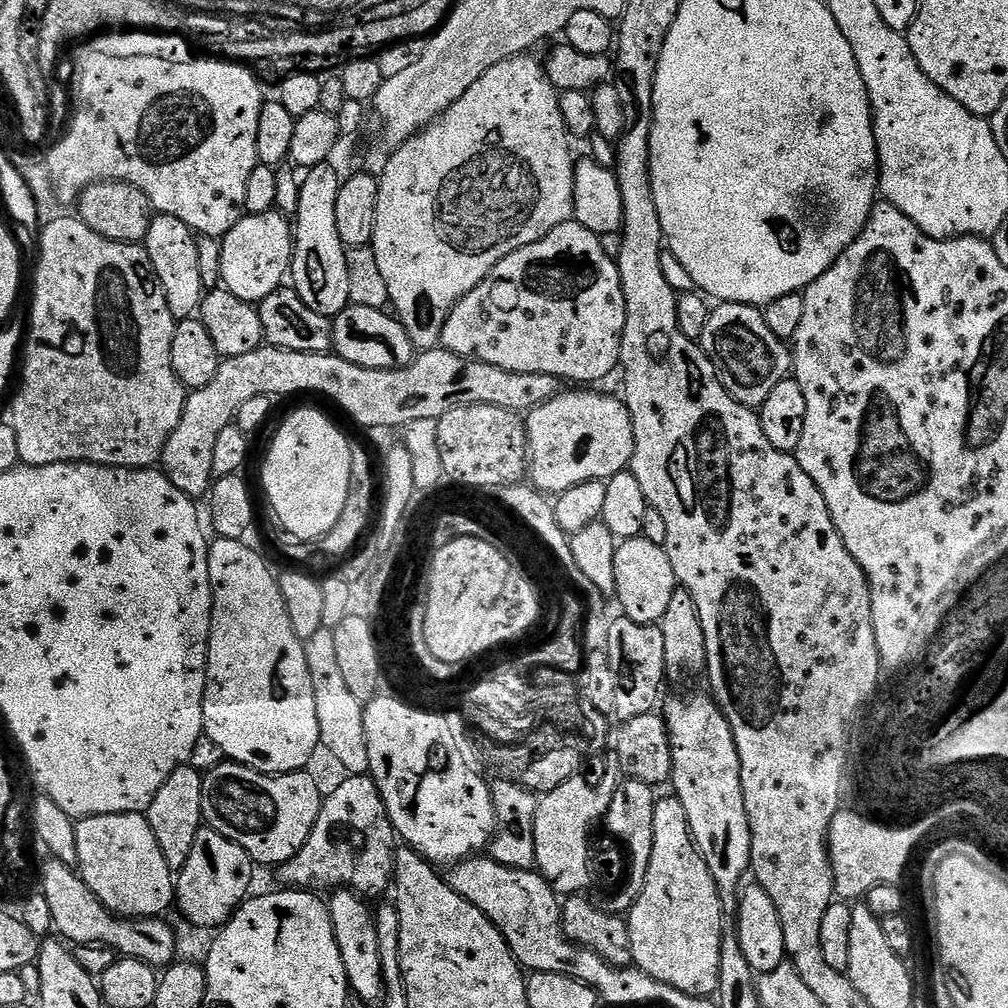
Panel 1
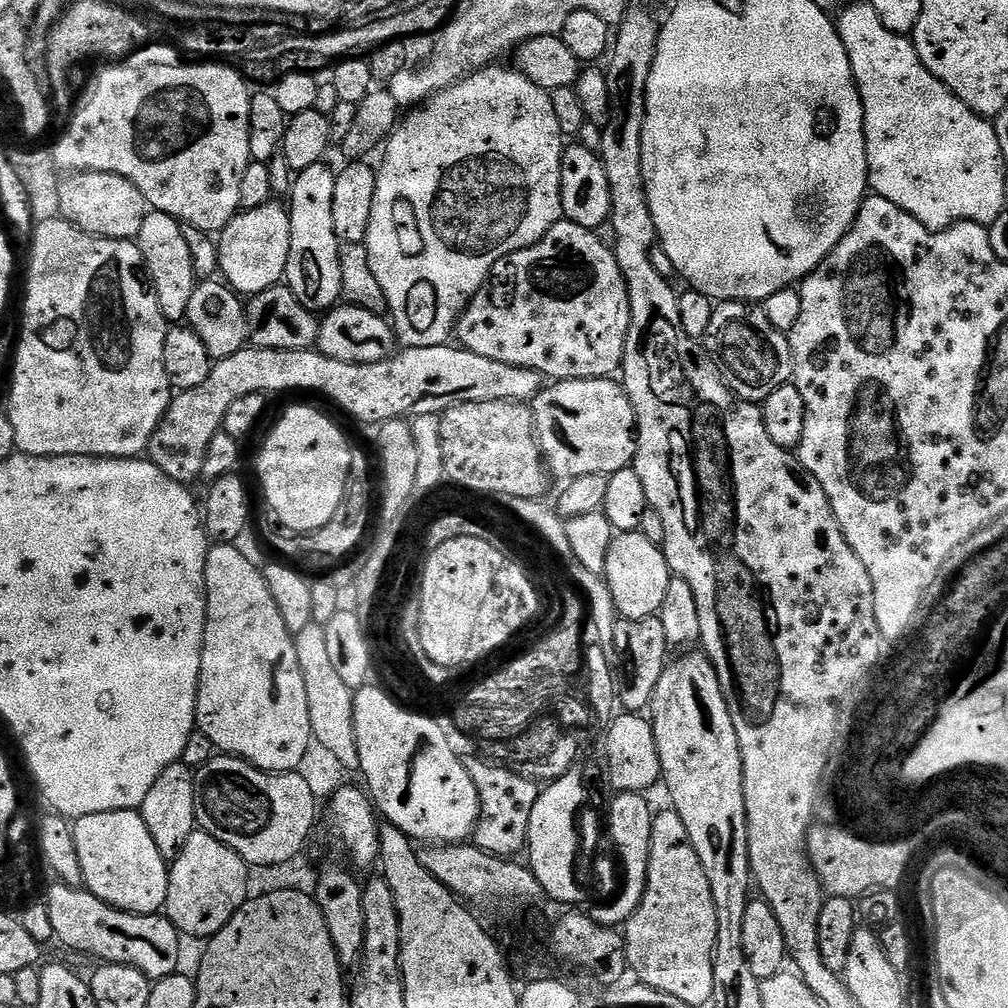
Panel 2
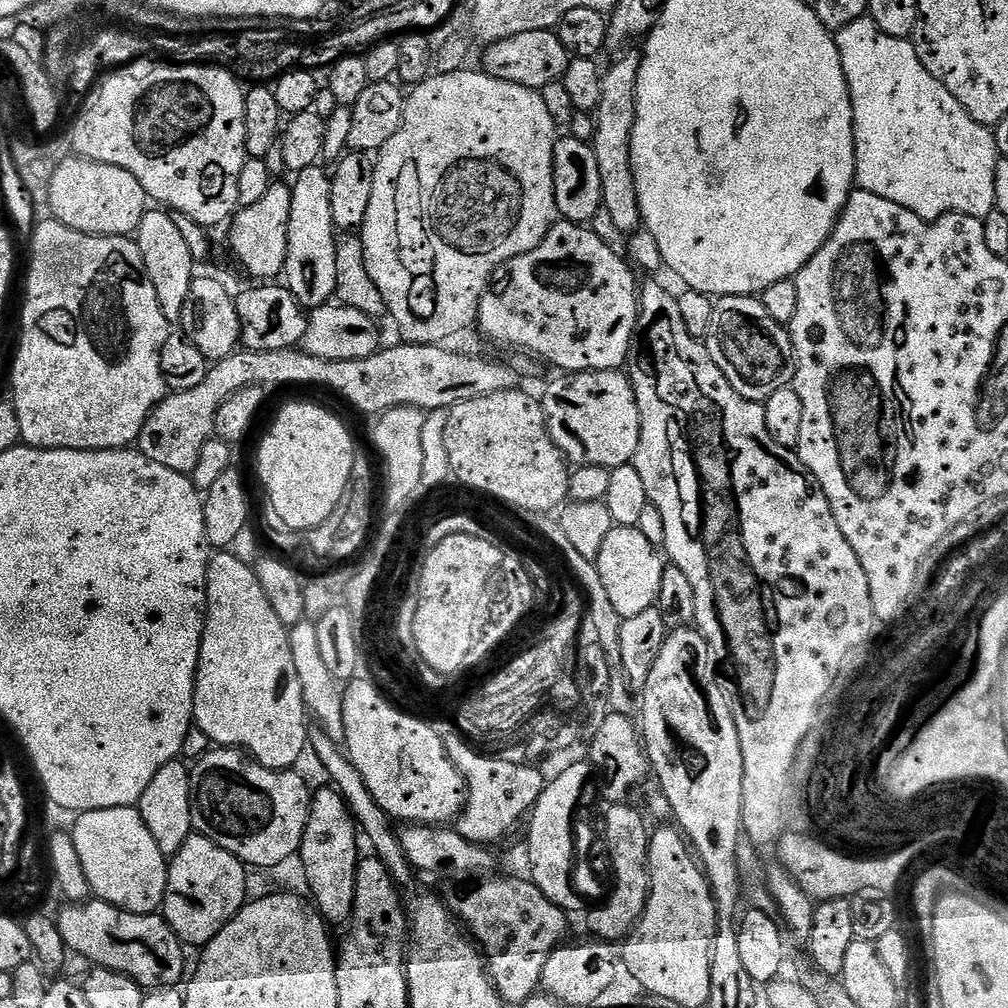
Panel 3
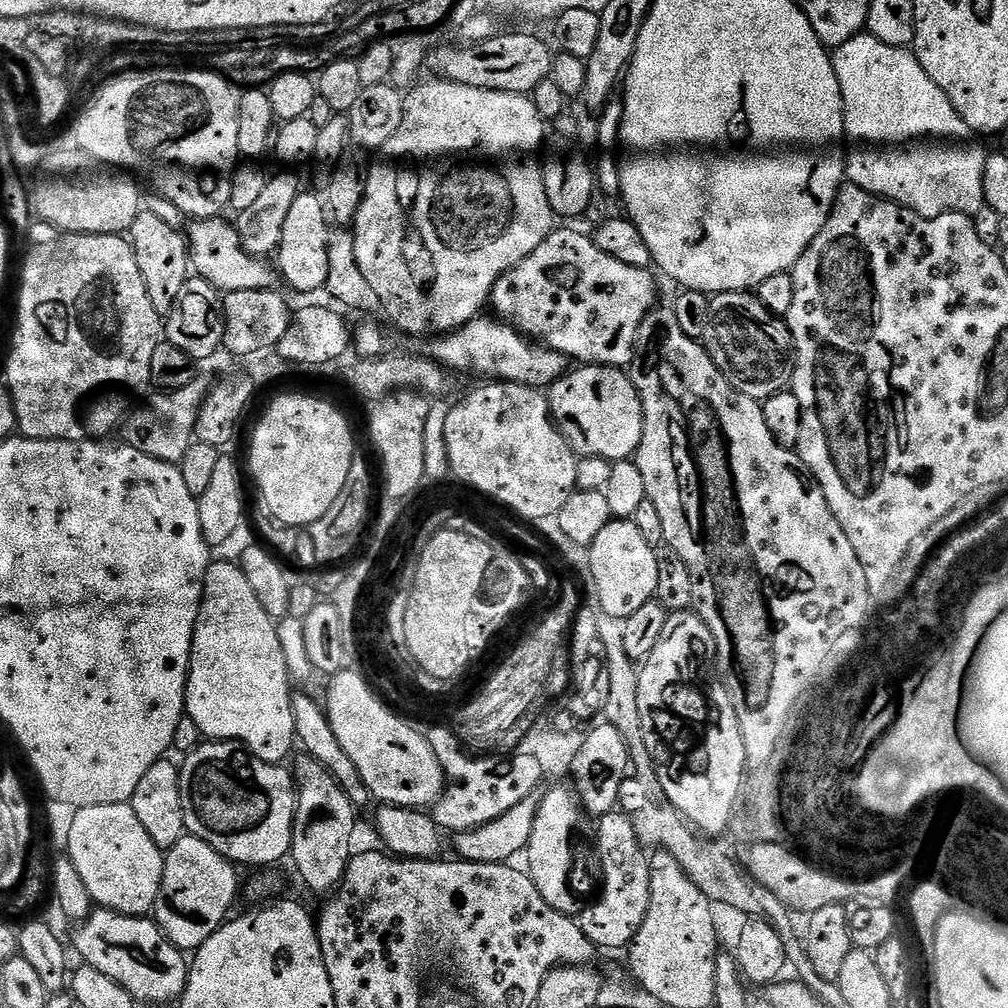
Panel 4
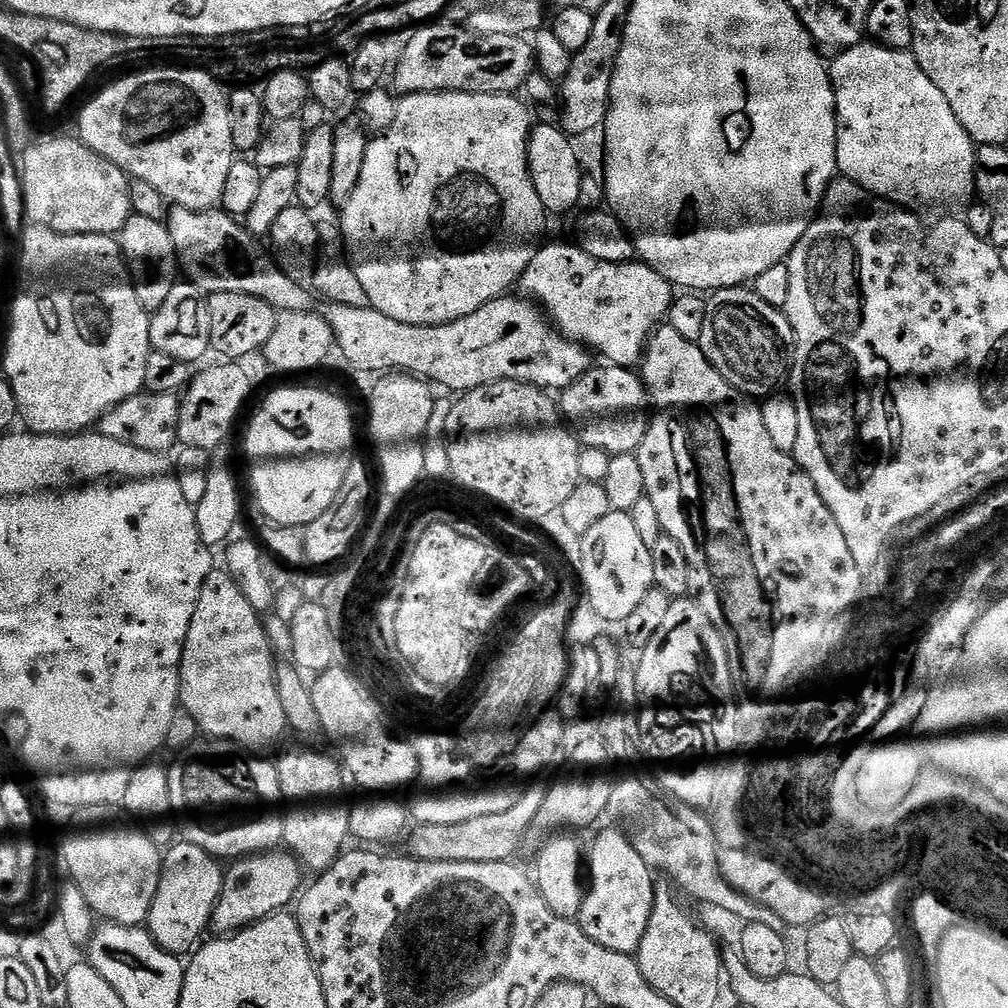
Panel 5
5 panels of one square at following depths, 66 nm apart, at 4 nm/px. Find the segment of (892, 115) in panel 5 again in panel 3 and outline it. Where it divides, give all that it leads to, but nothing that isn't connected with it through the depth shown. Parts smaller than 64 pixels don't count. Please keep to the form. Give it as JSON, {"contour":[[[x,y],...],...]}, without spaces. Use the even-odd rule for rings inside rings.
{"contour":[[[868,14],[839,29],[835,37],[854,106],[854,158],[859,191],[890,198],[890,202],[898,202],[910,214],[918,214],[918,218],[929,222],[951,212],[979,220],[995,212],[994,170],[1002,159],[996,133],[989,125],[974,122],[962,102],[922,66],[922,58],[918,58],[911,39],[886,34]]]}

